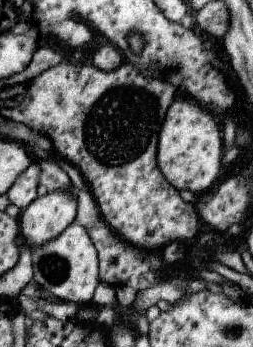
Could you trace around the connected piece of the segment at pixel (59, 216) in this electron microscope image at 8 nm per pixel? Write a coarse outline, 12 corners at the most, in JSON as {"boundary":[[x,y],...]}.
{"boundary":[[71,188],[38,196],[19,215],[29,248],[59,236],[77,216]]}

